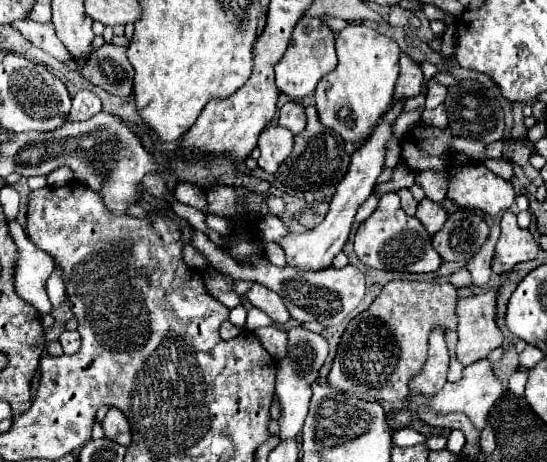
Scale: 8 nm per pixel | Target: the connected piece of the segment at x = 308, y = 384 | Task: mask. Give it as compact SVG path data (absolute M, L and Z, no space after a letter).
M293 326L287 330L289 336L289 350L285 354L285 358L279 360L277 364L277 384L275 384L275 394L279 400L279 408L281 408L281 418L279 418L279 438L297 438L307 410L309 410L309 402L311 402L311 392L313 392L313 382L317 382L319 378L319 370L329 354L329 344L321 334L315 334L307 328Z

